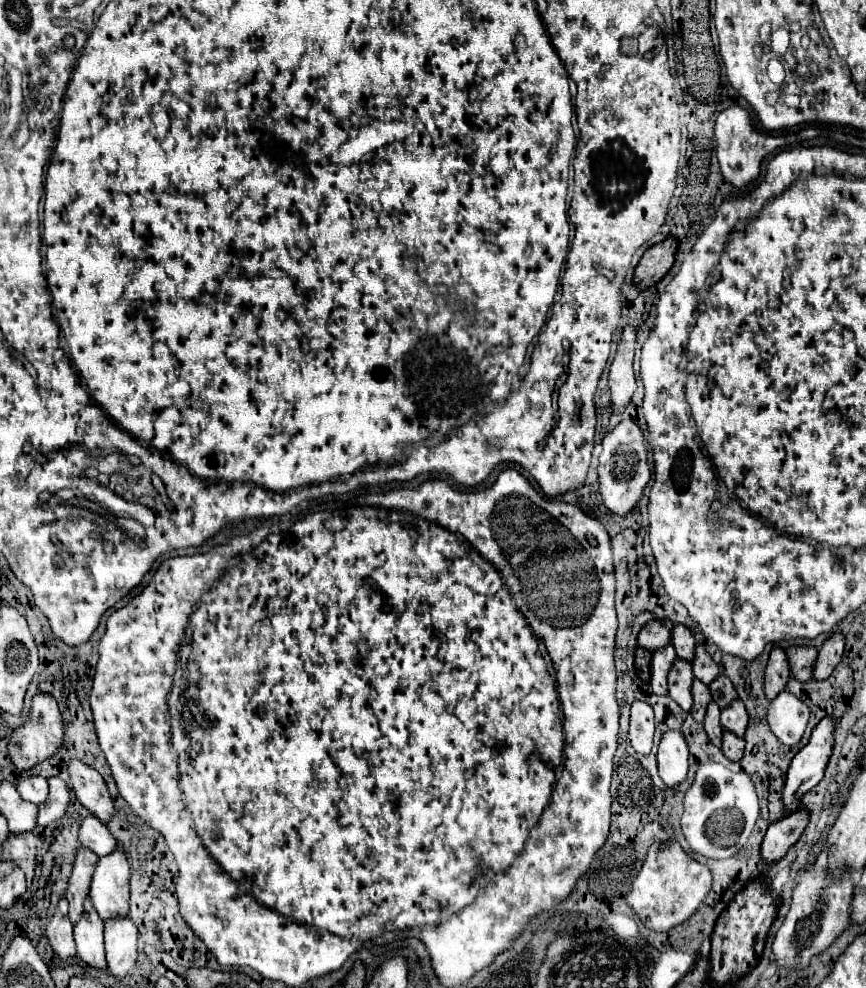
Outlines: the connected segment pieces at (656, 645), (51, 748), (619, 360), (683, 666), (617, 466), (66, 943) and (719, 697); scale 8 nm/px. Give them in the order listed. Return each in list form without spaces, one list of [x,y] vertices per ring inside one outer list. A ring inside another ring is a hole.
[[[654,619],[646,623],[638,633],[638,645],[650,651],[656,651],[670,643],[670,629],[672,629],[670,619]]]
[[[48,693],[34,695],[28,719],[12,731],[10,741],[8,741],[8,751],[10,751],[12,763],[20,771],[26,771],[26,769],[34,767],[36,763],[48,759],[50,755],[54,755],[58,751],[58,747],[62,745],[62,735],[64,735],[64,725],[62,725],[62,717],[60,717],[60,711],[58,711],[58,705],[56,705],[54,697],[48,695]]]
[[[626,325],[622,331],[622,339],[618,343],[616,357],[610,365],[610,375],[608,375],[612,407],[616,411],[624,409],[630,403],[630,397],[636,389],[636,379],[634,379],[634,369],[632,369],[634,347],[636,347],[636,327]]]
[[[676,659],[674,667],[670,669],[668,675],[668,695],[684,709],[690,711],[692,707],[692,695],[690,695],[690,685],[692,685],[692,665],[686,659]]]
[[[622,419],[602,441],[602,455],[600,455],[600,467],[598,467],[598,481],[600,481],[600,493],[604,499],[604,505],[624,515],[628,513],[638,499],[642,497],[644,487],[650,481],[650,467],[648,467],[648,453],[644,445],[644,433],[638,427],[634,419]]]
[[[62,897],[58,901],[56,913],[52,915],[48,927],[46,927],[46,937],[54,949],[54,953],[60,959],[70,959],[76,955],[76,945],[72,937],[72,923],[68,919],[68,901]]]
[[[718,675],[714,679],[714,683],[708,685],[710,691],[712,691],[712,699],[720,705],[720,707],[728,707],[734,699],[736,699],[736,691],[734,691],[734,685],[732,681],[726,677],[726,675]]]

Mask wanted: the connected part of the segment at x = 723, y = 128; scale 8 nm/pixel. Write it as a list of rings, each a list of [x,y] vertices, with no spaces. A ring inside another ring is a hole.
[[[728,107],[724,109],[714,125],[714,135],[716,135],[716,157],[718,157],[718,165],[720,165],[720,173],[724,177],[726,183],[730,183],[732,187],[740,189],[744,185],[748,185],[750,181],[754,181],[760,175],[760,165],[764,161],[766,155],[770,155],[772,151],[776,151],[778,147],[784,147],[784,137],[782,135],[766,135],[760,133],[752,121],[746,109],[742,107]]]

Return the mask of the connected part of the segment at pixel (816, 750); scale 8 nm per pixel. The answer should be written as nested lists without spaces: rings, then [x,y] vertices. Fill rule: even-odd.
[[[824,717],[814,727],[810,741],[794,755],[782,787],[782,805],[786,815],[794,813],[800,807],[802,795],[816,787],[818,781],[822,779],[834,745],[832,729],[834,729],[832,719]]]

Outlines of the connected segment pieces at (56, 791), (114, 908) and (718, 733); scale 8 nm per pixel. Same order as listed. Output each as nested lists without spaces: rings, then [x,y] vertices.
[[[50,777],[48,785],[50,785],[50,793],[46,803],[38,805],[36,825],[50,825],[52,821],[58,821],[64,815],[70,801],[70,789],[60,777]]]
[[[116,847],[110,855],[98,859],[90,897],[102,919],[128,913],[128,879],[130,865],[122,847]]]
[[[712,701],[708,705],[708,713],[706,713],[706,719],[704,719],[704,729],[710,737],[710,741],[720,747],[722,743],[722,725],[720,725],[720,707]]]

